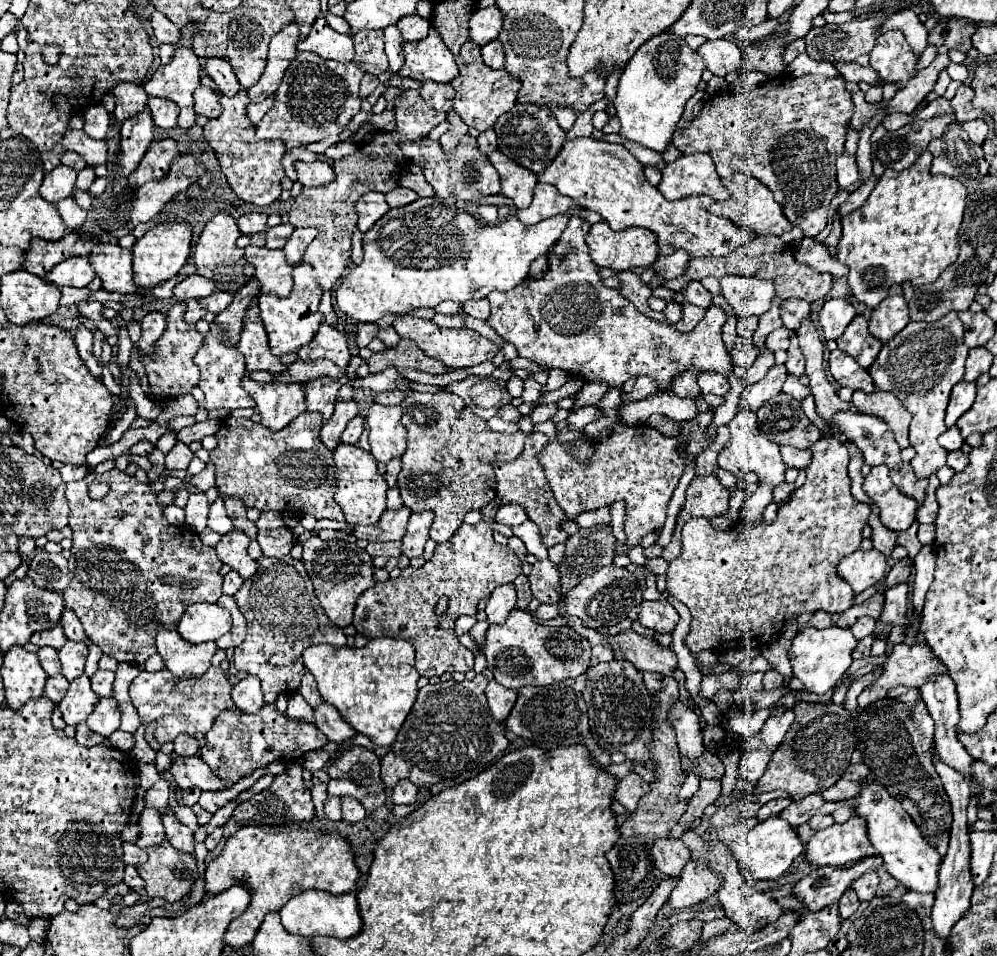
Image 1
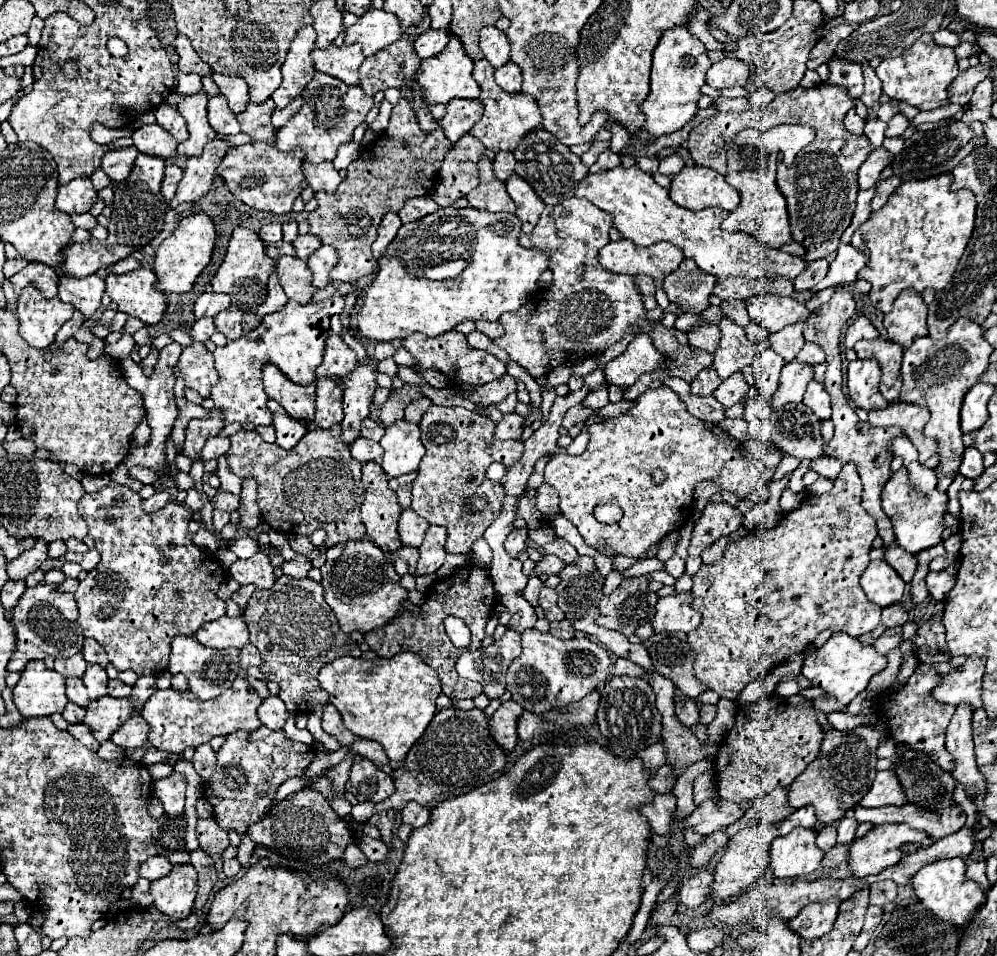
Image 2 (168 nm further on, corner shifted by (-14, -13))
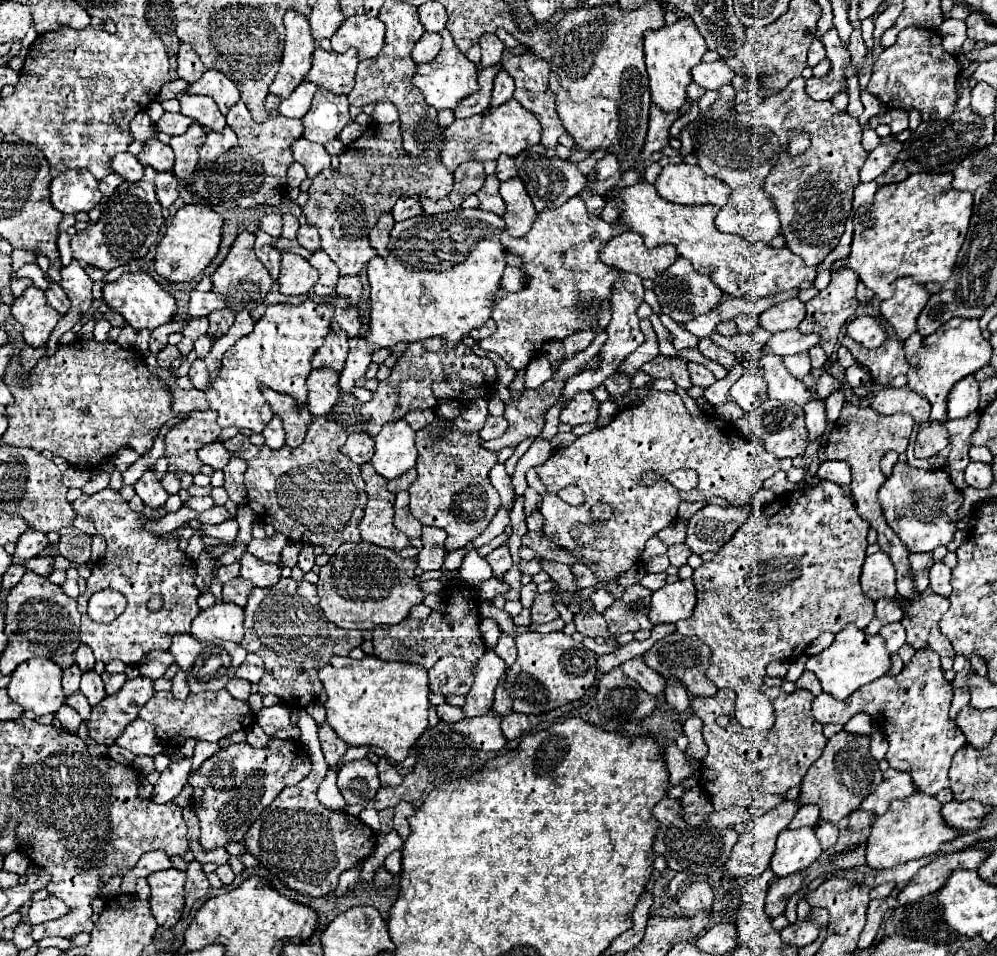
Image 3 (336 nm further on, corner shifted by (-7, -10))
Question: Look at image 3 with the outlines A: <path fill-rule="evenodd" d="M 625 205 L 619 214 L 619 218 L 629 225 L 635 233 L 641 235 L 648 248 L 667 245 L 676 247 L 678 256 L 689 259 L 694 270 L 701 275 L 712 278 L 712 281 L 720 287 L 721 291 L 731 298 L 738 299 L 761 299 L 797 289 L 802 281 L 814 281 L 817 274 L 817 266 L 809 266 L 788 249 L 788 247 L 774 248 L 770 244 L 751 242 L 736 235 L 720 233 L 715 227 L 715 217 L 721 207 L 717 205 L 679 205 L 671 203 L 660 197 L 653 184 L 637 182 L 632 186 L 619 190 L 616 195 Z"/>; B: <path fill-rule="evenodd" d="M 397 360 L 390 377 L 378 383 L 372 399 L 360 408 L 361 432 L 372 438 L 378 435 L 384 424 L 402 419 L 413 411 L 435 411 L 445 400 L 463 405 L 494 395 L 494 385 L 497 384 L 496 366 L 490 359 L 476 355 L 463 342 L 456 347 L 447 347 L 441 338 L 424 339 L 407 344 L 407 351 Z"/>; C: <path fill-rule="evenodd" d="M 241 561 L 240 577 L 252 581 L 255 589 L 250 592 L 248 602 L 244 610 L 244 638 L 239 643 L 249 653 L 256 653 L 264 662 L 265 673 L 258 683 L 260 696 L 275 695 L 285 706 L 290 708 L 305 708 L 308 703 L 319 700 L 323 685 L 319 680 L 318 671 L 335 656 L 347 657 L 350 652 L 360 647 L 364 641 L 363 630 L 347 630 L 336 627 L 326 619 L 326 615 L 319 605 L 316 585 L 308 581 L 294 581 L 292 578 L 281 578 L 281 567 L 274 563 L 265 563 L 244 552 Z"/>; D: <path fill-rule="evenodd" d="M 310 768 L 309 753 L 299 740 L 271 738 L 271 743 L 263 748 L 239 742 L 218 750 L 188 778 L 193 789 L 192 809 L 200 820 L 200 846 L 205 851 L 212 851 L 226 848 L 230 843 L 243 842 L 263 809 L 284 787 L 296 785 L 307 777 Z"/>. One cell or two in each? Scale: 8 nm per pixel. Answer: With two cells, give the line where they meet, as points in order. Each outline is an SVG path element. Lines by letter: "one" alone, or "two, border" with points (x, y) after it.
A: one
B: one
C: two, border (281, 578), (271, 586), (255, 587)
D: one

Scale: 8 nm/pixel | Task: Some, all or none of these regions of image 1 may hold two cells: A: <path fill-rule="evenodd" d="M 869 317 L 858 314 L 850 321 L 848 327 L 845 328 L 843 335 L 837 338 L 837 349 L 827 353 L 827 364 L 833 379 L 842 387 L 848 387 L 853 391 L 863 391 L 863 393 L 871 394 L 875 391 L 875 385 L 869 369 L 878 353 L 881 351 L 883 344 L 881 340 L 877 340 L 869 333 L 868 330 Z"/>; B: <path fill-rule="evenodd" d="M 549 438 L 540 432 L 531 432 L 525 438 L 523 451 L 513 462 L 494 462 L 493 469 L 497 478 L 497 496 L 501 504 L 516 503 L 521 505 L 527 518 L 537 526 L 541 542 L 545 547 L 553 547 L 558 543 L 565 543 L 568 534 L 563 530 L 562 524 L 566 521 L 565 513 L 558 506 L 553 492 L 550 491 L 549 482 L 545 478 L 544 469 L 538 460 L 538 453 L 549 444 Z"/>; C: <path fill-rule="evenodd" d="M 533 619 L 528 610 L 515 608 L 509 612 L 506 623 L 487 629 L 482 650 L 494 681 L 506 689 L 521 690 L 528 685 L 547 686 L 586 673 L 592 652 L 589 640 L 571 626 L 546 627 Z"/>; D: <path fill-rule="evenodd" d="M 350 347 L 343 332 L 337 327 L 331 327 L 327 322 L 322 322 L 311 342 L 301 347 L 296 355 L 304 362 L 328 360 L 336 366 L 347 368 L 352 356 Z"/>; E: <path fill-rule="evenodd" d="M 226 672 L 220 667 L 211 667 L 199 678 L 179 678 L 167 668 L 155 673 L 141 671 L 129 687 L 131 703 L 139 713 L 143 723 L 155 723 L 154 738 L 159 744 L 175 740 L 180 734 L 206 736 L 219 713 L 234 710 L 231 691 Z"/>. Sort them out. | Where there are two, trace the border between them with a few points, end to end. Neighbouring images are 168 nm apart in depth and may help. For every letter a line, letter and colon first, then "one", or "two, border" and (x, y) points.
A: two, border (837, 348), (848, 352), (867, 370)
B: one
C: one
D: one
E: one

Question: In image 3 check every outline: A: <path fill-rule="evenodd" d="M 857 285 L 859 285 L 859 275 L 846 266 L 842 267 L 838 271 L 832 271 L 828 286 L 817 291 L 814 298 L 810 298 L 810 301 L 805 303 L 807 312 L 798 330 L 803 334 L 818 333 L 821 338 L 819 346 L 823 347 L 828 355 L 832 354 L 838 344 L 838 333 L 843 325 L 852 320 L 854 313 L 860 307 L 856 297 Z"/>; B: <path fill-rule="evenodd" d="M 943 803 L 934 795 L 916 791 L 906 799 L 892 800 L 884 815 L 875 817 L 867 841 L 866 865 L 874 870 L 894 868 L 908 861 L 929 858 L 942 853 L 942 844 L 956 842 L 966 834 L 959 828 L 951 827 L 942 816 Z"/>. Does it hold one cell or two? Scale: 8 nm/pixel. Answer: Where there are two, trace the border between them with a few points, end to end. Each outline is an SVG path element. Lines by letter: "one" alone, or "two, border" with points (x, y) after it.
A: one
B: one

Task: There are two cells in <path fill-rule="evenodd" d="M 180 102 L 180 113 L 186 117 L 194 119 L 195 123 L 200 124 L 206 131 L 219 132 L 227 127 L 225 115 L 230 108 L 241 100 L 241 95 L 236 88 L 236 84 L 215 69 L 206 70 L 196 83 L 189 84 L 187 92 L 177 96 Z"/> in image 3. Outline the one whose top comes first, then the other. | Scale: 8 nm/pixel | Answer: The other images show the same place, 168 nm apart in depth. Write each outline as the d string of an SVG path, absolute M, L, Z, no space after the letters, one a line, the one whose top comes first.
M215 69L206 70L199 81L189 84L187 92L212 97L224 115L227 115L230 108L241 100L236 84Z
M184 92L177 99L180 102L180 113L194 119L206 131L219 132L227 127L226 117L212 97Z

